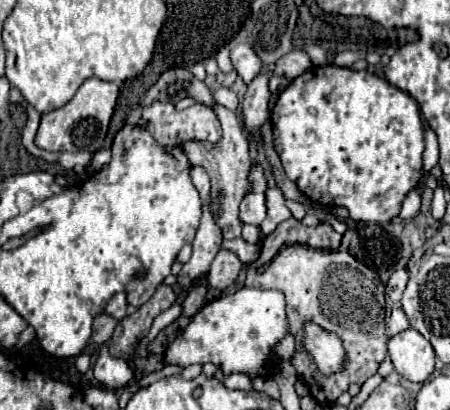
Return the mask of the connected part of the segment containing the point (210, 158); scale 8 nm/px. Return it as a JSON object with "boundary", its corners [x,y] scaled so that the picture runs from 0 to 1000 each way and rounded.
{"boundary":[[[484,251],[471,256],[471,271],[493,300],[493,339],[489,349],[469,351],[460,344],[416,344],[404,354],[404,368],[422,388],[427,402],[449,402],[467,437],[471,437],[471,520],[480,529],[480,544],[493,559],[498,583],[524,583],[533,578],[533,534],[529,534],[529,500],[538,485],[556,471],[556,417],[560,417],[560,388],[551,373],[551,334],[542,329],[542,305],[529,290],[529,280]]]}

